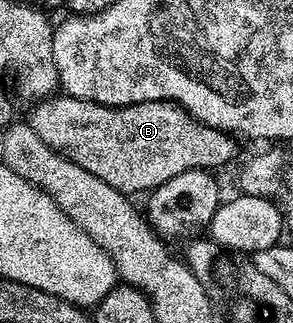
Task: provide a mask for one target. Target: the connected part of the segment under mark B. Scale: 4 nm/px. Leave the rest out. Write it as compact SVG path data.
M52 95L32 104L30 109L30 127L44 143L85 168L90 174L97 175L97 179L109 183L109 187L128 195L143 192L146 194L161 183L173 179L173 175L181 175L181 171L219 171L222 165L229 164L239 153L240 142L232 134L222 133L219 129L201 123L192 113L186 113L173 101L146 101L114 107L96 101L85 101L81 97Z

